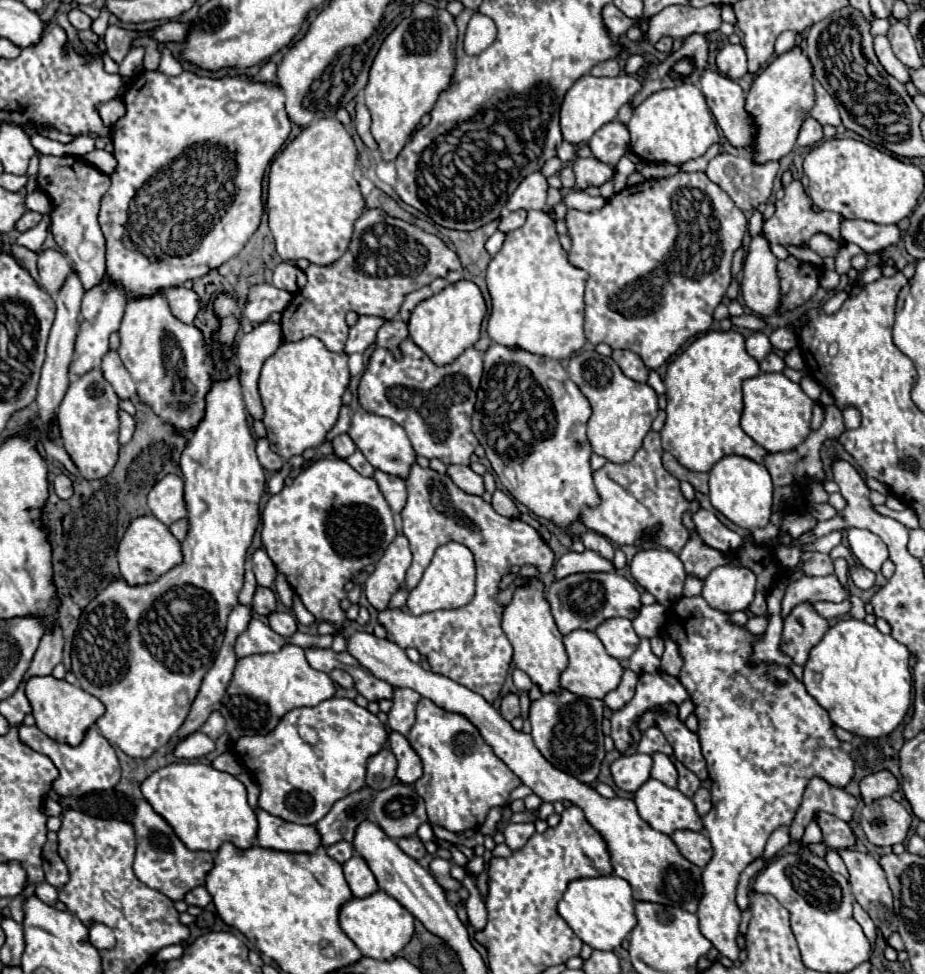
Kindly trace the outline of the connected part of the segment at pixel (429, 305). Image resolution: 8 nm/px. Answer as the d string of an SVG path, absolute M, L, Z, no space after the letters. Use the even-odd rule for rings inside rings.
M461 279L457 283L447 285L441 293L421 301L415 307L409 319L409 337L431 357L433 363L447 365L455 361L467 347L475 345L485 315L487 305L479 287L473 281Z

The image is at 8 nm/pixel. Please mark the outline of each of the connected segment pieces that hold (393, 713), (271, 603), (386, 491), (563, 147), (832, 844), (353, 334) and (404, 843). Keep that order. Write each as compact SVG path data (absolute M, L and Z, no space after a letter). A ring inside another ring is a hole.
M395 689L393 691L393 707L389 711L389 729L401 735L407 735L415 723L415 707L421 695L413 689Z
M257 587L255 599L253 599L253 613L259 617L269 617L269 613L277 611L277 599L271 589Z
M375 471L373 479L377 481L385 501L389 503L389 507L399 513L403 507L405 507L405 501L407 501L407 489L405 489L405 481L401 477L395 477L395 475L389 475L389 473L383 473L383 471Z
M563 141L563 143L557 147L557 157L559 157L563 163L573 161L573 159L575 159L575 147L573 147L571 143Z
M821 811L819 813L819 825L821 825L821 831L823 831L823 843L809 845L809 849L819 857L825 857L825 851L829 851L829 849L839 851L839 849L851 847L855 843L855 837L853 837L849 823L837 819L835 815Z
M361 315L359 321L357 321L357 325L351 327L351 331L349 331L349 337L347 337L347 343L345 343L343 353L347 353L347 355L351 355L351 353L363 353L371 343L375 343L377 329L383 323L385 321L379 319L379 317Z
M417 837L397 839L397 845L401 847L401 851L405 851L409 857L413 857L413 859L417 859L417 861L425 855L425 847L423 847L421 839L417 839Z

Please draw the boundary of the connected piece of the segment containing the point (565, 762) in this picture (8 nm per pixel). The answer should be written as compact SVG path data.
M569 691L545 693L541 699L531 703L531 713L529 713L531 737L537 749L551 765L577 777L587 785L597 781L599 767L605 757L603 731L601 731L603 707L605 703L601 699L577 697L575 693Z

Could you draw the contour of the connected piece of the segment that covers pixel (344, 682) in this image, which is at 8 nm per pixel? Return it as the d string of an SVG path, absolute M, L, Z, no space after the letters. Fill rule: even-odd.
M333 669L333 671L329 673L329 677L331 677L337 685L341 685L341 687L345 687L345 689L351 689L351 687L353 687L353 679L351 679L349 673L345 673L345 671Z

